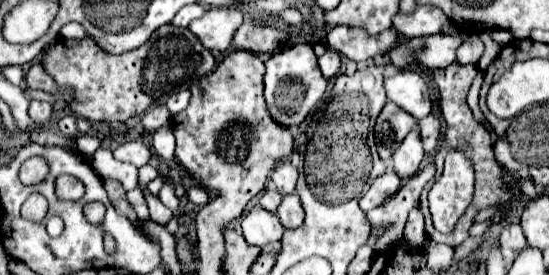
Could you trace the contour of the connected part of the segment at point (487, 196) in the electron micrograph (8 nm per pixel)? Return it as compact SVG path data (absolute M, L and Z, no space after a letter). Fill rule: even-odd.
M453 62L451 66L433 72L433 80L435 80L437 90L439 90L441 114L443 114L443 118L445 118L446 122L446 131L440 147L466 147L469 153L467 156L469 156L469 160L471 160L471 164L473 164L473 170L475 170L475 198L473 198L469 210L467 210L467 212L463 214L463 218L457 222L453 234L447 234L447 236L445 236L445 234L435 232L427 198L432 185L440 178L443 172L446 157L446 152L444 152L444 150L439 150L437 152L434 159L436 174L424 187L423 194L420 196L419 205L421 210L423 210L424 229L425 232L427 232L427 238L431 238L431 240L435 240L435 242L449 244L449 246L453 246L453 248L457 248L459 244L463 244L463 242L469 238L469 228L475 224L475 216L479 214L479 210L483 210L483 208L487 208L487 206L493 206L493 204L505 204L505 202L509 202L509 200L513 198L513 194L515 194L513 186L503 180L505 168L503 168L503 166L495 160L495 156L493 156L490 134L475 122L471 108L469 108L467 100L465 100L469 88L471 88L471 82L473 82L473 78L475 78L475 74L477 74L477 66L471 66L471 64L463 66L463 64L459 64L459 62Z

